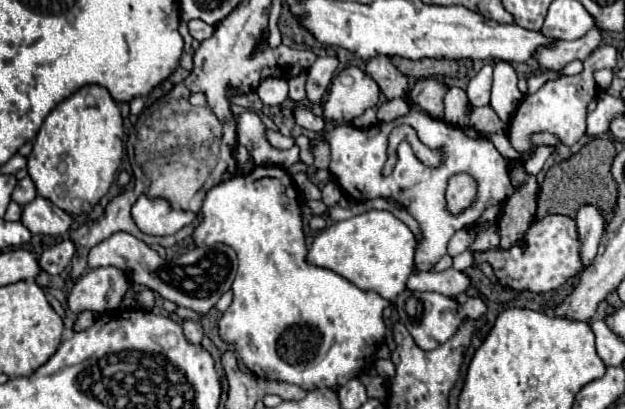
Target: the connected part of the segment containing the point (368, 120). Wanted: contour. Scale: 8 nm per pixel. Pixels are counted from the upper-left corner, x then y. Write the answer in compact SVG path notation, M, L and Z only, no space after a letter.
M371 108L371 110L367 110L365 114L361 114L359 118L355 118L351 124L357 126L357 128L367 128L367 126L373 126L375 122L377 122L377 118L375 118L375 108Z

